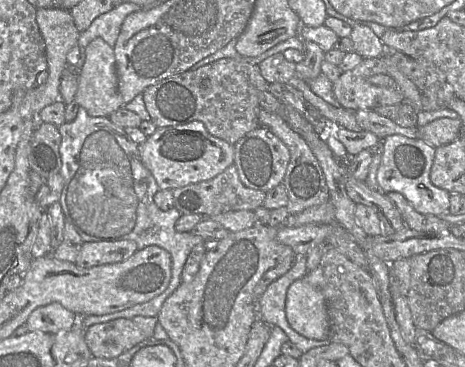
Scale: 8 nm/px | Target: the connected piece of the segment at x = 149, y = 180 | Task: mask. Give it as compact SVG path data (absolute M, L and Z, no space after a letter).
M80 106L76 118L72 122L63 123L58 129L62 138L59 173L64 179L59 203L66 221L83 242L131 240L136 243L138 250L155 245L171 256L171 279L164 292L122 311L85 316L84 327L119 318L156 317L164 301L180 285L182 270L192 248L205 241L191 232L175 230L175 223L181 216L176 208L162 211L157 207L153 197L160 188L141 161L138 145L123 128L113 124L109 117L92 117Z

